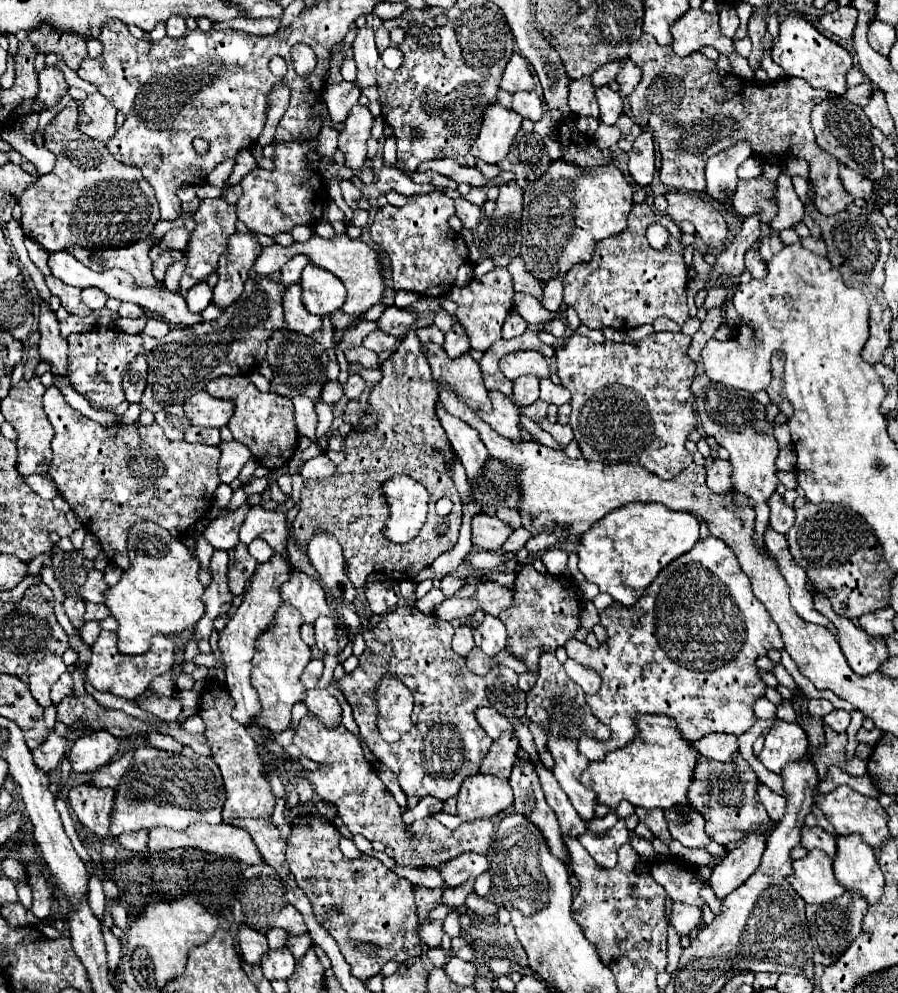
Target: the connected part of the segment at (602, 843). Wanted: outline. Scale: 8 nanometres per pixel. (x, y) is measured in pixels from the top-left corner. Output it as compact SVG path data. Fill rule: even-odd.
M619 820L613 828L609 828L603 834L593 834L587 830L583 836L579 836L579 842L593 856L593 860L603 868L611 868L617 864L617 850L627 840L629 840L629 830L625 828L623 820Z

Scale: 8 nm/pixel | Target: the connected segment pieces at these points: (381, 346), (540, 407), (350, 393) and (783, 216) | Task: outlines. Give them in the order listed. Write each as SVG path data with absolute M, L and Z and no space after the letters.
M375 330L363 340L363 346L367 346L369 350L373 350L377 354L385 352L385 350L393 350L397 344L399 344L399 338L395 338L391 334L383 334L383 330Z
M537 400L537 402L533 402L531 406L523 408L523 414L525 414L529 420L533 420L533 422L545 420L545 418L547 418L547 402Z
M349 376L349 380L347 380L343 390L345 390L345 396L353 400L353 398L359 398L365 388L367 388L367 382L363 382L361 376Z
M779 174L777 178L777 200L779 200L779 212L771 220L771 228L781 232L785 228L793 228L797 222L803 220L803 202L799 200L797 192L793 190L791 176Z

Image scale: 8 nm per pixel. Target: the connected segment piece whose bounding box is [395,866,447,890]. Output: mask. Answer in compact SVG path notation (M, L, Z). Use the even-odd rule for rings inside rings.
M397 866L395 874L407 878L409 882L417 884L417 886L427 886L427 888L445 888L447 890L447 882L443 882L441 874L435 868L403 868Z

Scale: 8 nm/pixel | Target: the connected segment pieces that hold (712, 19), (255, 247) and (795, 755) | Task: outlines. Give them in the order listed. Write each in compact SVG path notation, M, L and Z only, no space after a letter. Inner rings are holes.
M701 8L687 10L671 24L673 50L679 56L689 56L701 46L713 46L723 54L733 54L735 46L731 38L725 38L719 30L719 14L709 14Z
M237 232L229 238L229 246L219 258L219 266L217 266L219 282L215 284L215 290L213 290L215 306L223 310L239 298L243 284L247 280L249 268L253 266L259 254L261 254L261 244L257 244L255 236Z
M775 720L775 724L765 734L765 744L759 754L763 766L775 774L791 762L807 754L807 736L799 724L787 720Z

